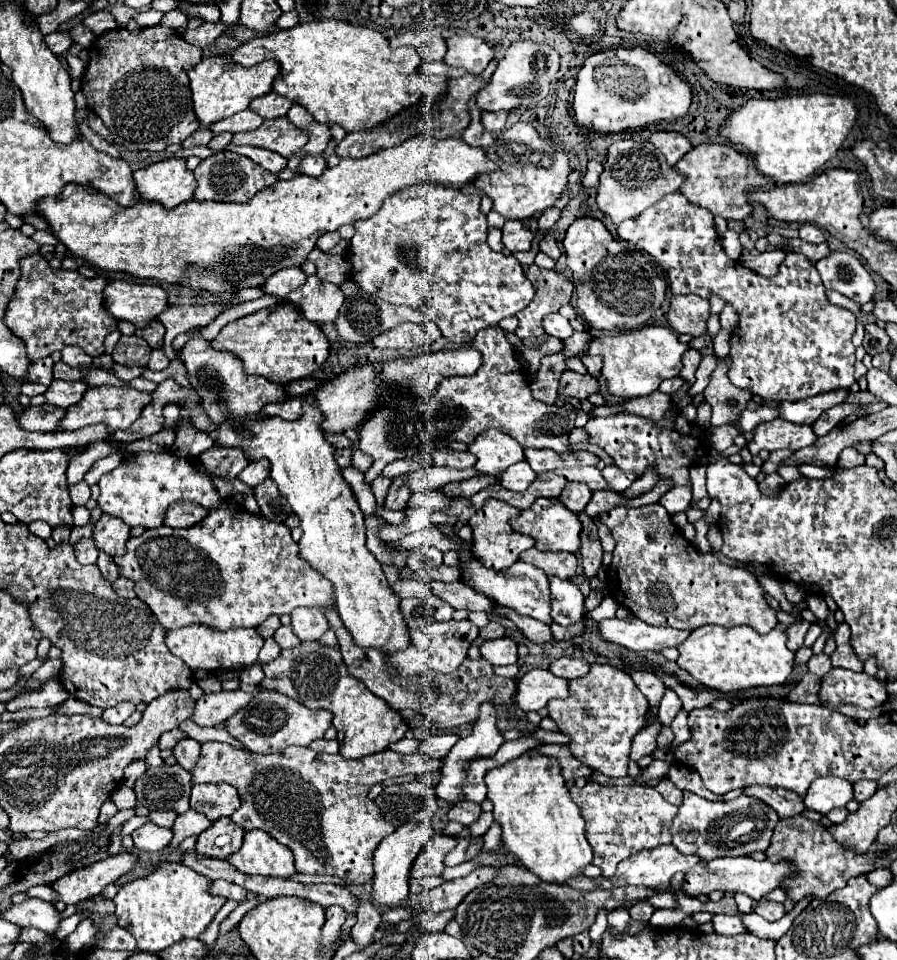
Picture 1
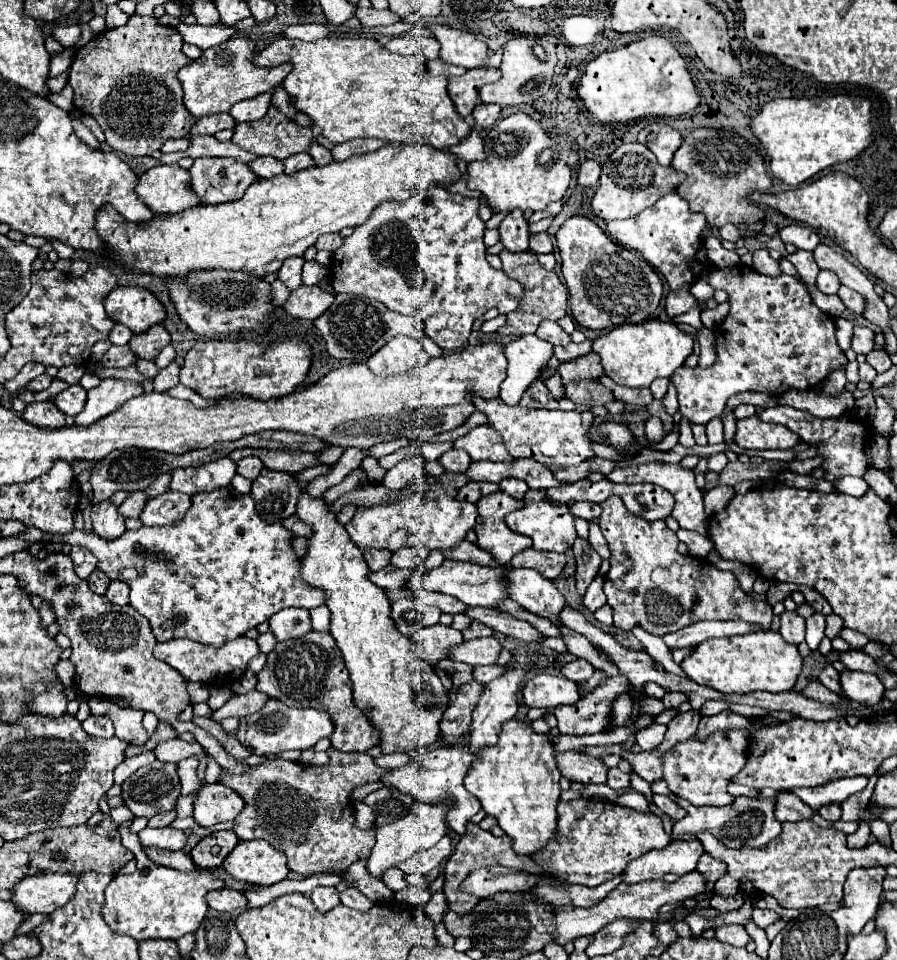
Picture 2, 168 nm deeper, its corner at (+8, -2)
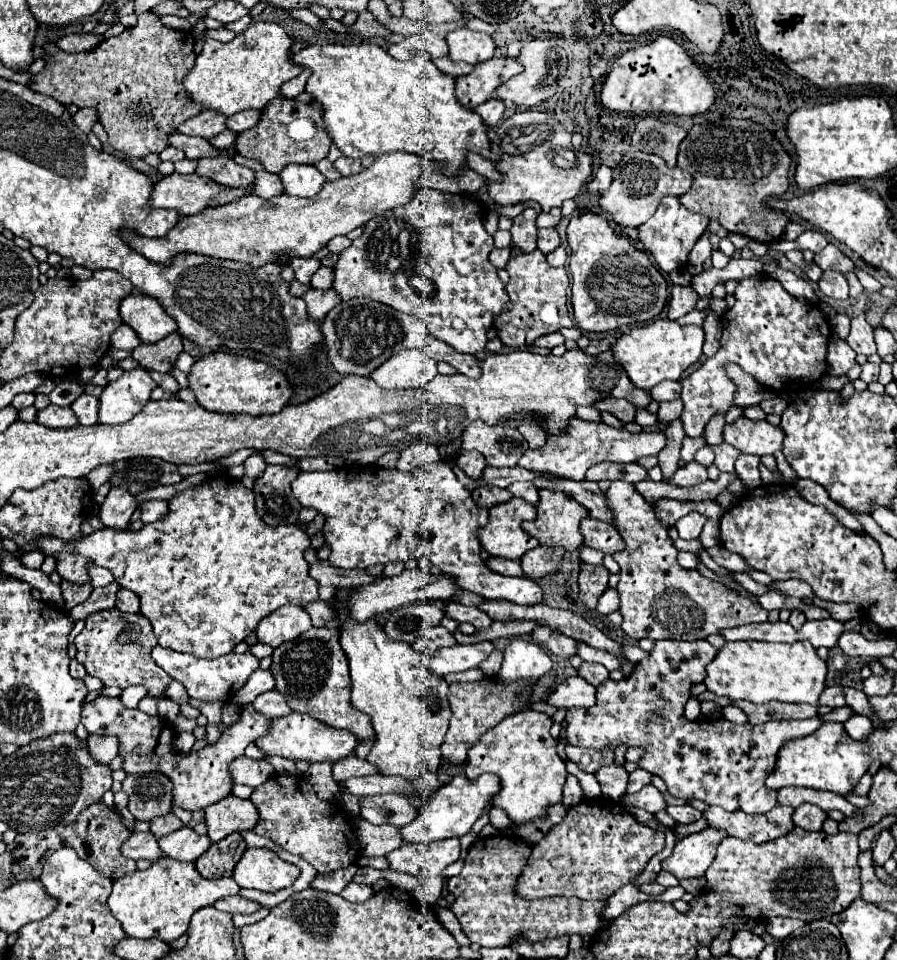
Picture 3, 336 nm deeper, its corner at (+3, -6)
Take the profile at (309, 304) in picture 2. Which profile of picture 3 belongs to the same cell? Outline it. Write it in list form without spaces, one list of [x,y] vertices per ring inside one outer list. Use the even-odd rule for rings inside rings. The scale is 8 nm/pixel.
[[[309,289],[303,295],[303,301],[307,303],[307,315],[309,315],[309,319],[321,323],[325,319],[325,315],[329,313],[329,309],[333,309],[341,301],[341,297],[333,289],[327,289],[327,291]]]

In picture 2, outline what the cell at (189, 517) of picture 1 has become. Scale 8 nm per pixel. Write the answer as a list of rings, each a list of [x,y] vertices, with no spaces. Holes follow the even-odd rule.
[[[166,491],[156,499],[150,499],[140,513],[144,525],[172,525],[184,517],[190,507],[190,495],[178,491]]]

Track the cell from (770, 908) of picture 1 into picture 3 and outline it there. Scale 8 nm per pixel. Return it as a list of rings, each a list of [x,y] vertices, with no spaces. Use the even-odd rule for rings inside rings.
[[[773,917],[765,921],[765,929],[771,937],[775,939],[785,939],[789,933],[793,933],[795,929],[803,927],[805,923],[799,919],[787,919],[787,917]]]

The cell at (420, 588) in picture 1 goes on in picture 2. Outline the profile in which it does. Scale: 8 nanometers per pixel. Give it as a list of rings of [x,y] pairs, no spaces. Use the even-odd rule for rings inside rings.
[[[414,591],[412,593],[418,601],[426,603],[426,605],[434,605],[438,607],[442,613],[464,613],[468,609],[468,605],[460,603],[456,597],[450,597],[450,595],[442,595],[442,593],[432,593],[432,591]]]

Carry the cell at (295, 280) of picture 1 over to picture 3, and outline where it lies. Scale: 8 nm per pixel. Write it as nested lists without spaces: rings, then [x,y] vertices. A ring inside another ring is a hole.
[[[291,259],[291,267],[295,271],[295,279],[303,285],[309,285],[313,273],[321,267],[321,263],[317,259]]]

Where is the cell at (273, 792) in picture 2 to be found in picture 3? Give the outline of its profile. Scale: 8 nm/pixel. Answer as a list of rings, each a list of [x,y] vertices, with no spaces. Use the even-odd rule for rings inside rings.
[[[273,775],[263,785],[255,787],[249,799],[259,811],[259,821],[255,823],[253,833],[275,841],[281,849],[293,855],[299,855],[321,875],[357,863],[361,847],[347,811],[343,811],[341,803],[321,799],[305,777]]]

